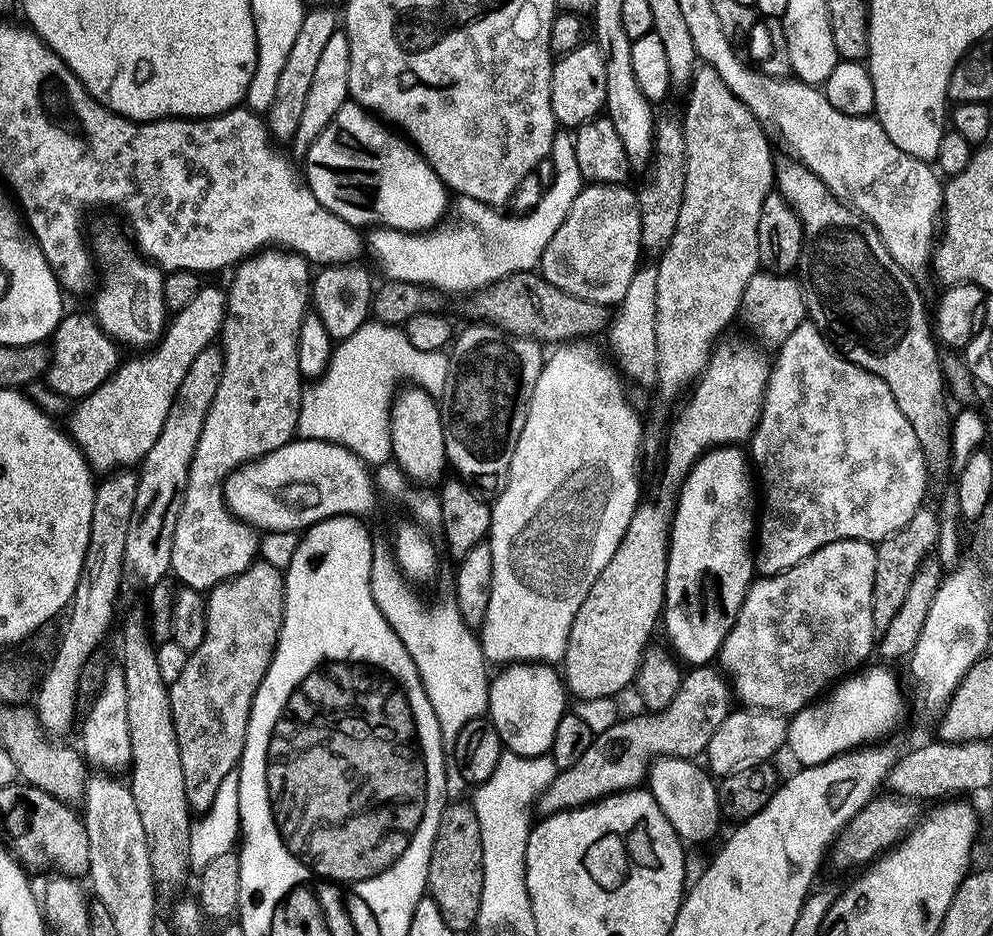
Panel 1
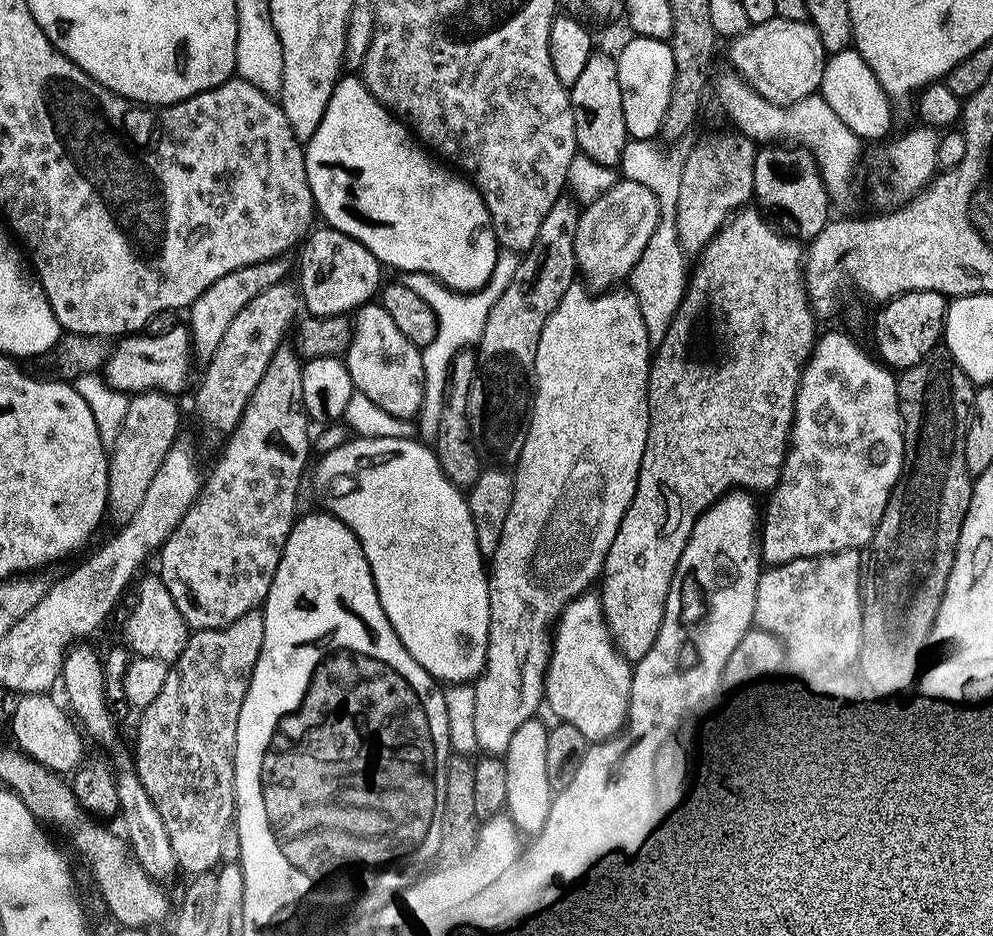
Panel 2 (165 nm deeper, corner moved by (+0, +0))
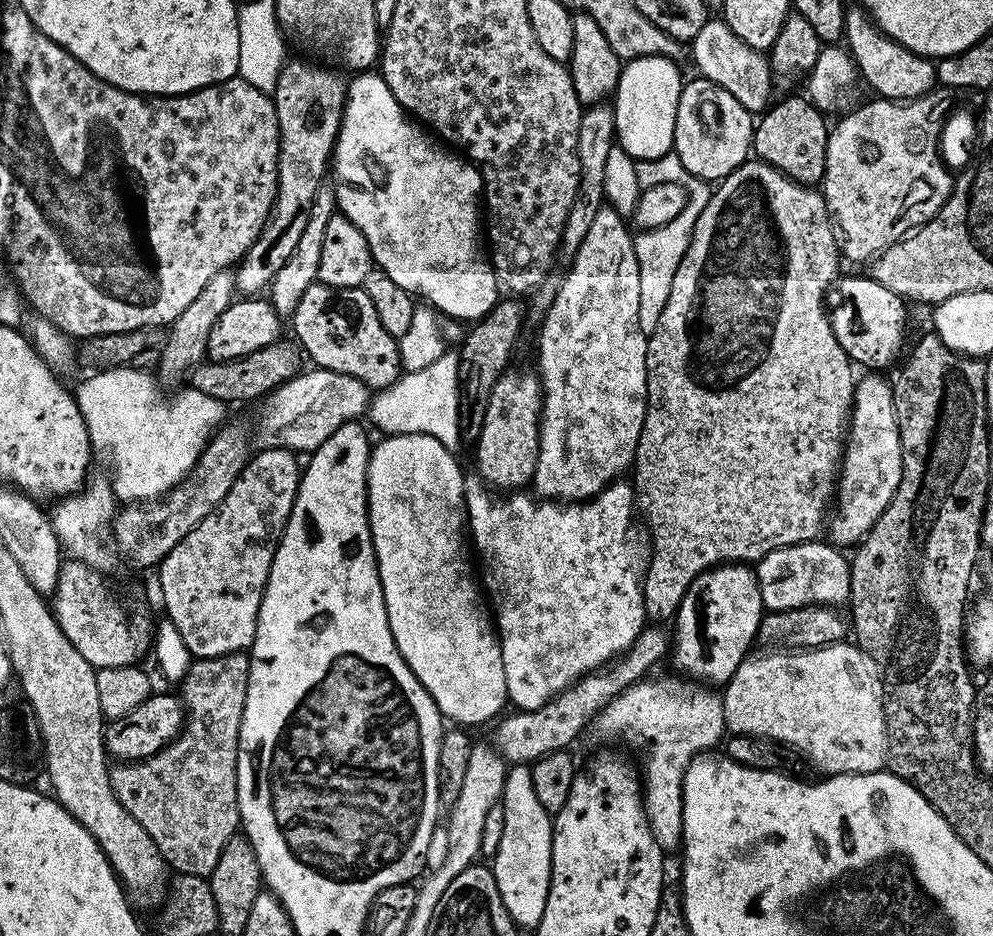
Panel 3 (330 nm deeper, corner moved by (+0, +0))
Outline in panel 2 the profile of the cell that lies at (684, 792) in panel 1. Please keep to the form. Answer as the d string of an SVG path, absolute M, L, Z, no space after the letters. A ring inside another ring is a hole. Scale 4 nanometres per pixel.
M585 594L570 601L564 613L554 625L551 637L552 650L548 657L548 673L544 675L544 700L552 707L557 721L582 730L590 742L608 740L624 727L628 719L630 686L632 685L633 665L625 660L612 642L608 633L608 623L604 620L604 608L596 594Z

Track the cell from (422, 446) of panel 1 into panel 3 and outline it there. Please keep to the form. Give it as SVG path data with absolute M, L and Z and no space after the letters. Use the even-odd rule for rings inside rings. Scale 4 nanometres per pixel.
M319 282L302 294L302 302L290 317L299 347L317 368L325 368L350 378L358 378L370 390L388 388L402 375L397 337L386 334L370 294L358 288L331 288Z

